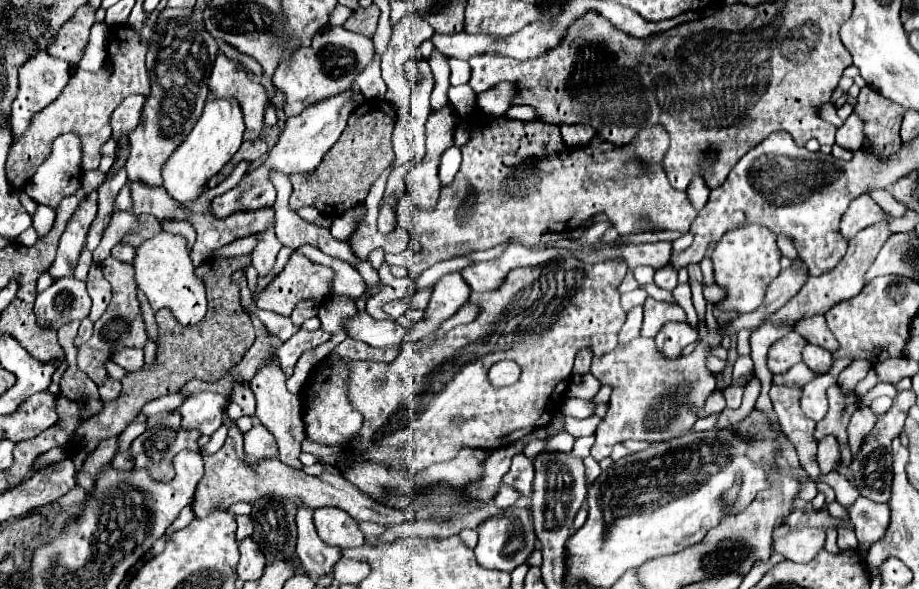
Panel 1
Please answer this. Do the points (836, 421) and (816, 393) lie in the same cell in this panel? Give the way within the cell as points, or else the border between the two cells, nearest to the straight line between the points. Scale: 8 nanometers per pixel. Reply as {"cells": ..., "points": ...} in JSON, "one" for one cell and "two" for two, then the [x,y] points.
{"cells":"two","points":[[817,422],[820,422],[826,416],[826,413],[828,413],[829,403],[826,393],[828,387],[837,384]]}

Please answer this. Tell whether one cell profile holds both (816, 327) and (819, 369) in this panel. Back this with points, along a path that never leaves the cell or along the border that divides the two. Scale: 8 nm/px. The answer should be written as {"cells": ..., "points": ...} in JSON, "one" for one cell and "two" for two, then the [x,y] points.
{"cells":"two","points":[[809,344],[818,345],[819,348],[822,348],[823,350],[826,349],[826,351],[829,351],[831,354]]}

